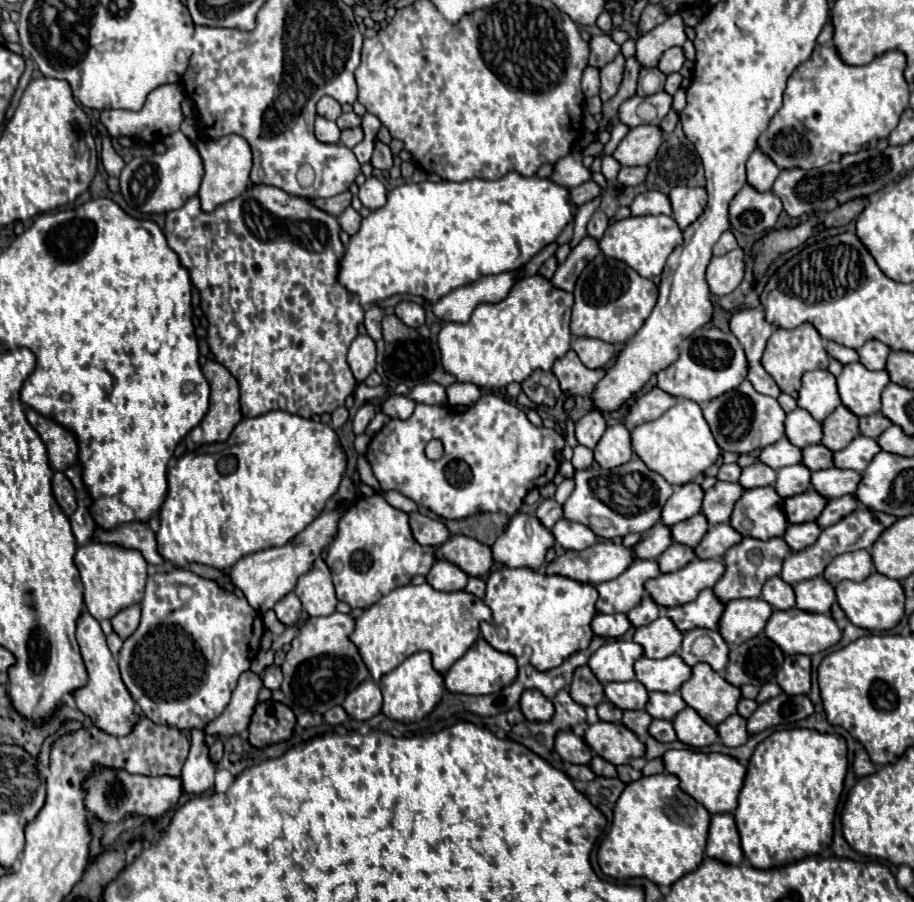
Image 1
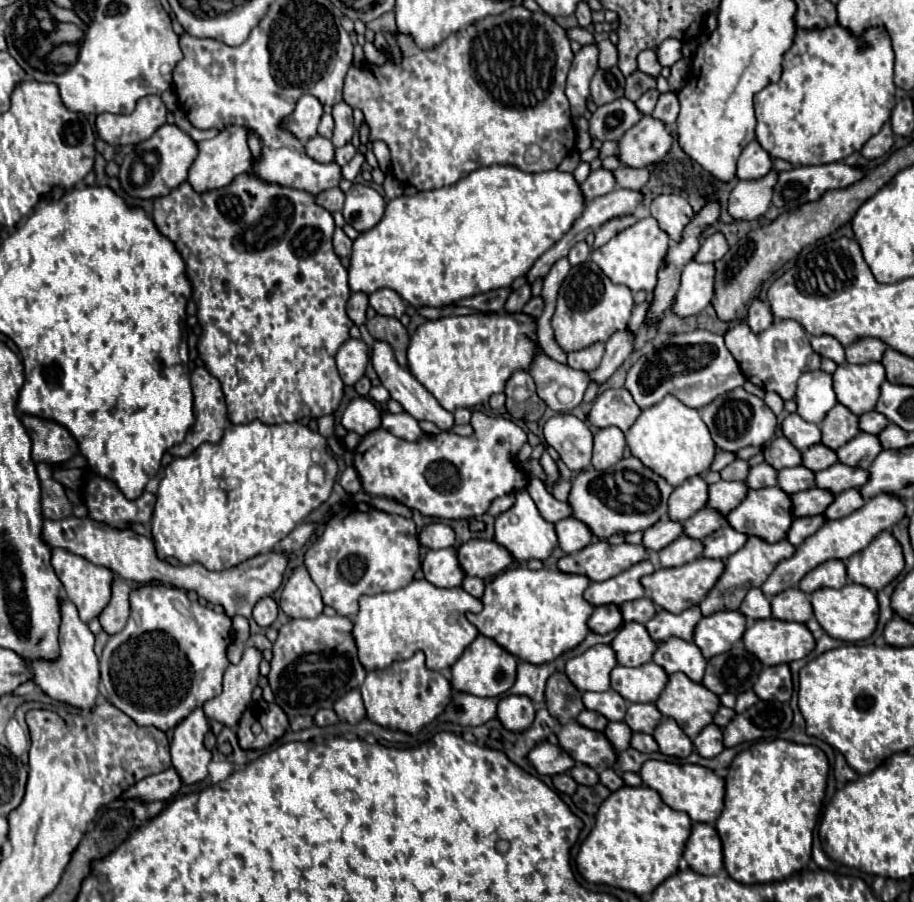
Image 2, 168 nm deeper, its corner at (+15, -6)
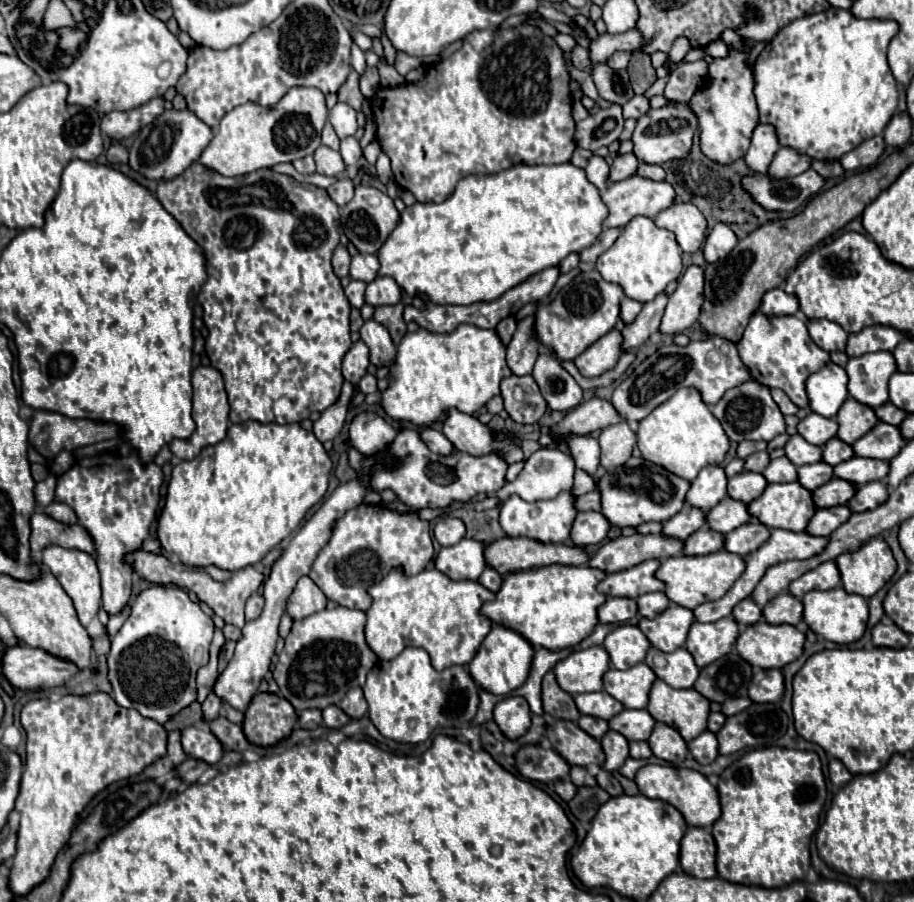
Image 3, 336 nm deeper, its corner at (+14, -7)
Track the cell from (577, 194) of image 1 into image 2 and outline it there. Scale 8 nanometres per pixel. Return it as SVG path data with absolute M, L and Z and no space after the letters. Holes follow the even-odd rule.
M597 170L597 172L591 172L589 178L581 184L581 194L585 202L589 202L597 196L605 196L613 192L613 188L617 188L613 174L609 170Z

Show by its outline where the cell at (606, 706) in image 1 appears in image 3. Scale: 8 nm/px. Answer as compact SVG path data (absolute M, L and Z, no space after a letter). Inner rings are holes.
M582 715L580 719L578 719L578 725L590 735L590 737L594 737L594 739L602 739L602 735L610 729L608 727L608 721L604 721L604 719L598 719L598 717L588 717L588 715Z

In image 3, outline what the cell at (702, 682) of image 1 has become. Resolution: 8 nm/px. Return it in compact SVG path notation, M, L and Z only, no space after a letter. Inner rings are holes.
M656 679L646 709L654 721L674 727L684 741L690 741L706 729L710 701L694 689L672 689L662 679Z

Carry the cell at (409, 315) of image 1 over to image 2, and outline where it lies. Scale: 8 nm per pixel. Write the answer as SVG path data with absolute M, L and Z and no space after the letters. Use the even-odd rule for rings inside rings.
M383 288L383 290L377 290L369 296L369 304L371 308L377 310L377 314L381 316L391 316L391 318L401 318L405 314L405 304L403 300L399 298L397 292L389 290L389 288Z

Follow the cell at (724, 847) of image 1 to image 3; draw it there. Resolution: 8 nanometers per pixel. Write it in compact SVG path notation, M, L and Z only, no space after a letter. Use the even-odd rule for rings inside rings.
M688 827L680 841L680 867L698 879L716 877L716 843L702 827Z

